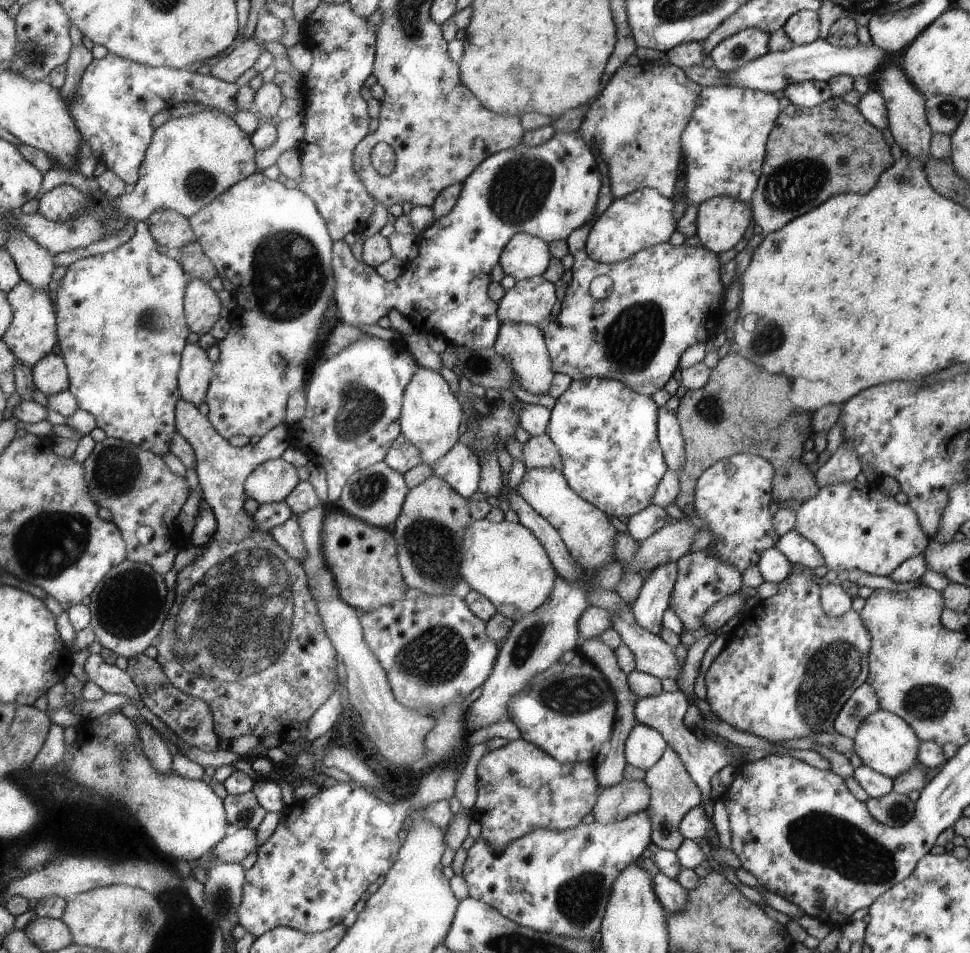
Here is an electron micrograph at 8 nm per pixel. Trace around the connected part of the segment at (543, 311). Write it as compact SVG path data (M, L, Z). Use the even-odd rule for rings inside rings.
M543 276L516 281L499 300L496 316L501 322L531 324L537 326L540 320L548 318L556 302L554 283Z

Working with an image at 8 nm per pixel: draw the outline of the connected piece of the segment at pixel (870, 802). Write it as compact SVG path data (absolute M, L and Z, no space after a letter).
M894 791L880 798L868 798L865 803L868 812L889 827L900 827L910 822L917 808L914 800Z

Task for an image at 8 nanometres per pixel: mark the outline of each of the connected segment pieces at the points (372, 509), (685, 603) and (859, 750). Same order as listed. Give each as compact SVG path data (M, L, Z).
M380 461L351 474L341 487L341 495L332 506L376 528L391 528L402 512L408 492L410 490L404 481L404 475L392 470L384 461Z
M708 548L690 552L677 560L677 579L670 598L670 607L680 618L684 629L699 636L707 635L710 630L704 628L704 614L714 607L725 596L739 592L743 586L740 568L724 564L724 560L716 558Z
M878 707L878 710L874 710L868 718L860 721L860 726L858 726L853 740L853 752L860 756L863 764L884 776L888 776L888 778L892 778L893 781L896 776L900 776L902 772L908 772L914 764L920 763L921 741L916 736L915 729L903 717L892 714L883 708Z

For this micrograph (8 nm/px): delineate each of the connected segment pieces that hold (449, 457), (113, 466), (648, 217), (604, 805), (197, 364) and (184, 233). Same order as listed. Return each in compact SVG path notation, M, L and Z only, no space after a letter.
M456 442L446 456L432 464L431 469L434 476L442 478L462 496L470 497L479 488L480 460L463 442Z
M107 437L99 442L84 466L96 504L108 508L112 513L111 520L120 525L129 546L127 558L150 564L162 576L172 570L174 558L181 547L162 548L162 542L168 534L164 530L176 527L176 516L190 495L191 488L186 478L176 476L153 452L116 437Z
M648 187L615 199L592 226L587 238L587 253L596 262L615 263L634 256L643 248L668 242L677 230L672 208L672 199Z
M622 779L620 784L605 788L592 810L595 822L612 824L620 822L627 816L646 810L651 800L649 786L643 780Z
M198 343L187 344L183 351L182 370L179 372L180 396L197 407L207 399L207 390L214 378L208 351Z
M152 212L145 222L157 244L166 248L182 248L197 240L189 218L179 212Z

